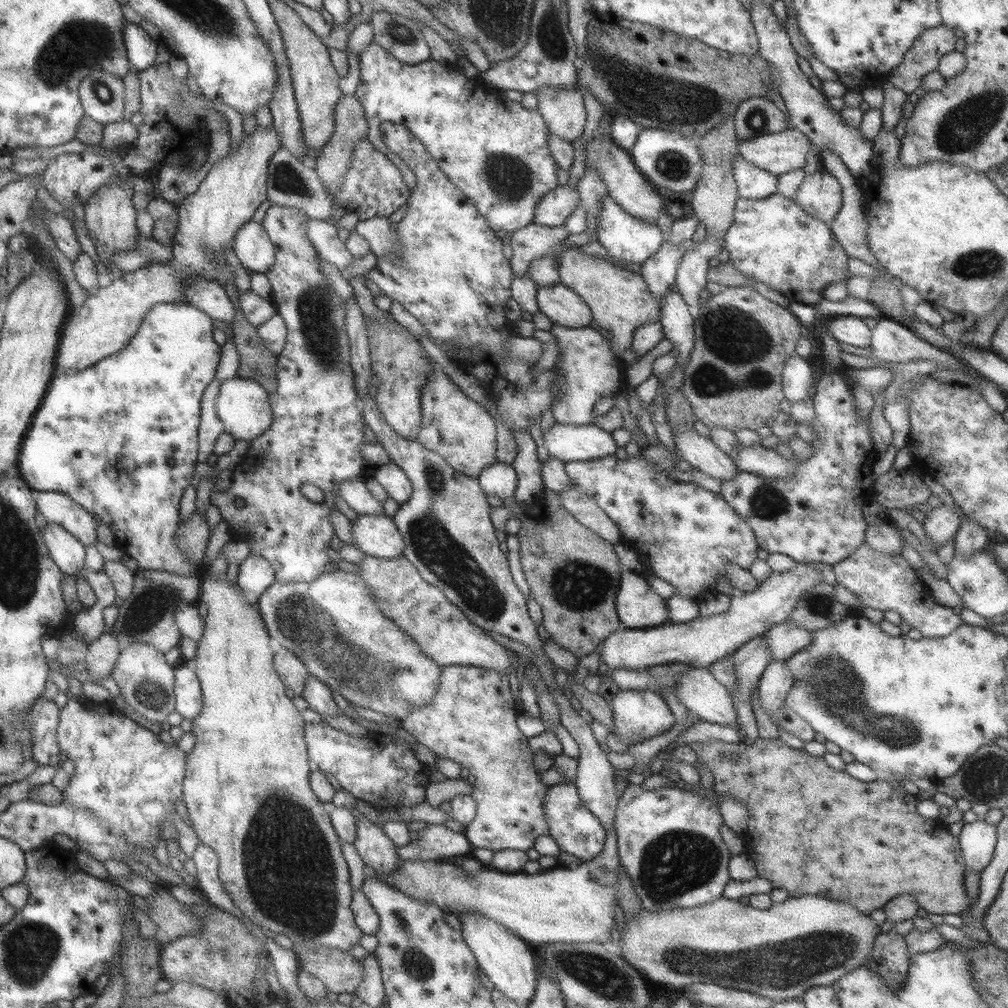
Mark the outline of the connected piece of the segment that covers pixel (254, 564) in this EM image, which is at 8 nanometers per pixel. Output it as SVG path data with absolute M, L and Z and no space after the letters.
M248 555L239 564L237 585L250 601L258 600L274 582L274 569L262 556Z

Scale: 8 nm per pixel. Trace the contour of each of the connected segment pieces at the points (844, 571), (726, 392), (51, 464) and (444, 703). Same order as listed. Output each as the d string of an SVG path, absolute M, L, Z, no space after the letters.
M864 542L849 557L833 565L833 572L837 582L854 592L863 607L869 606L883 612L894 610L902 616L902 621L910 628L919 630L926 638L946 636L960 625L966 624L958 614L950 612L950 608L946 606L944 606L944 620L932 620L934 616L932 608L930 604L924 604L927 585L901 554L884 554Z
M735 286L725 287L718 294L713 294L709 299L704 300L695 312L694 328L695 328L695 344L694 351L691 353L690 362L684 368L685 380L681 386L681 391L684 392L684 397L689 401L690 407L693 411L693 419L703 422L709 429L712 428L726 428L733 433L743 428L756 431L760 426L765 426L770 419L778 415L782 410L782 402L784 402L784 391L782 386L782 372L786 361L790 356L796 354L796 345L801 336L800 321L789 307L782 307L776 302L770 301L768 298L758 293L753 286Z
M170 302L155 304L143 323L138 333L130 340L122 351L116 355L108 356L99 361L96 365L80 372L68 370L68 372L56 372L50 382L49 389L41 406L38 408L28 432L23 436L22 448L20 448L20 477L28 486L37 491L52 491L69 494L70 498L77 502L84 510L93 513L102 523L107 524L116 535L116 548L136 560L136 565L142 569L156 569L187 575L200 572L183 554L175 539L175 530L180 524L179 510L180 498L184 490L191 485L195 473L195 466L198 464L199 455L199 426L201 423L201 401L205 388L214 383L216 372L221 360L222 341L214 327L214 320L203 310L196 308L188 302Z
M451 664L443 667L436 696L425 706L417 706L400 723L411 739L424 744L438 757L450 758L468 768L476 782L471 794L477 804L474 821L464 834L473 848L498 850L524 850L534 848L534 842L542 835L550 835L546 823L543 802L551 785L541 782L541 772L533 765L533 755L528 747L528 737L517 725L520 710L516 708L510 690L508 675L476 665Z

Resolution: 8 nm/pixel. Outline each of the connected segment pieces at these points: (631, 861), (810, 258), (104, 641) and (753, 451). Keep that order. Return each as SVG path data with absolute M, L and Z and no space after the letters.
M629 784L628 787L626 787L619 798L617 806L616 835L618 835L618 855L622 869L625 870L626 875L628 875L630 881L632 881L636 895L640 898L645 910L650 912L662 912L663 910L672 910L673 908L694 908L723 898L724 888L731 880L729 863L733 855L730 853L730 850L728 850L726 842L722 840L722 836L720 835L720 825L722 825L722 822L723 817L721 813L714 807L710 799L701 797L698 794L695 795L682 784L674 787L658 787L654 788L654 790L646 790L644 785L637 784Z
M777 192L761 199L739 197L735 204L732 226L725 236L724 248L729 252L730 263L737 266L750 280L758 280L786 296L791 302L818 303L824 298L824 290L830 284L847 280L846 261L848 254L834 237L831 227L810 216L796 201L788 200Z
M103 632L97 639L88 644L88 654L85 658L87 671L91 674L93 682L111 676L115 664L121 653L118 639L110 633Z
M762 444L739 446L738 458L734 458L738 470L765 478L784 478L794 473L794 463L774 449Z

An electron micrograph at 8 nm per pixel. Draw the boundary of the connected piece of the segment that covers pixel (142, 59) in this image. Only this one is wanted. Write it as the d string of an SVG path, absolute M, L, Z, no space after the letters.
M125 22L123 33L132 69L142 71L155 64L161 43L154 41L146 30L133 22Z

